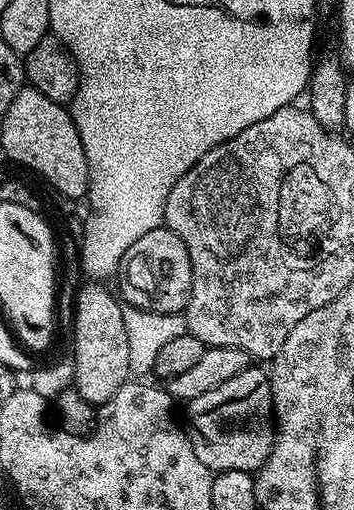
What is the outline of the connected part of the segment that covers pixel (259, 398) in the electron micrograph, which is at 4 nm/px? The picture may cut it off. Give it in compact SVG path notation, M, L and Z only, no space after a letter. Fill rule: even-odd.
M250 366L247 370L243 370L239 374L235 374L235 378L230 378L228 382L223 382L223 386L215 386L215 390L207 390L207 394L199 394L199 398L188 401L189 408L189 424L187 420L187 431L189 433L189 441L195 449L195 455L198 456L199 462L203 462L203 466L207 466L210 472L216 474L226 472L227 470L243 470L244 472L256 473L267 462L267 458L273 449L273 441L275 439L275 413L273 410L273 390L269 381L269 372L261 369L261 366Z

